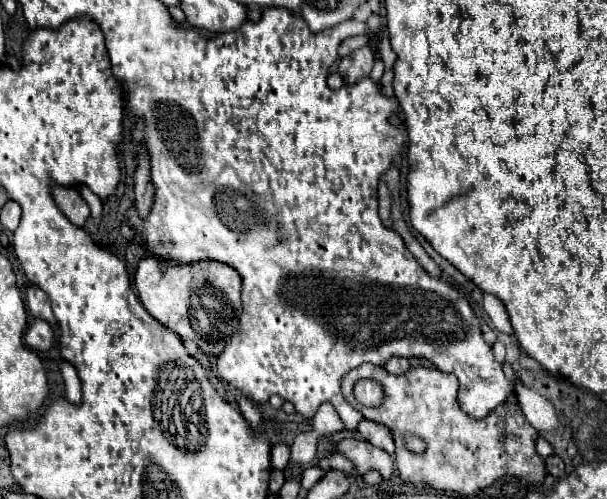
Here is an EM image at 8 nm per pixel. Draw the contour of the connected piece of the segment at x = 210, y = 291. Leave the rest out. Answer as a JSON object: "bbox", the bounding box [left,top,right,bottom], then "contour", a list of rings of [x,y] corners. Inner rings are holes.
{"bbox":[134,254,242,358],"contour":[[[148,254],[140,260],[134,278],[144,308],[160,324],[180,334],[182,340],[196,342],[210,358],[218,356],[226,348],[228,336],[238,330],[238,316],[242,314],[242,278],[228,264],[216,260],[174,264]]]}

